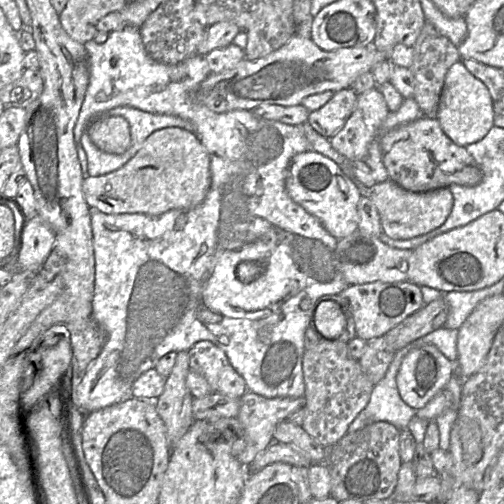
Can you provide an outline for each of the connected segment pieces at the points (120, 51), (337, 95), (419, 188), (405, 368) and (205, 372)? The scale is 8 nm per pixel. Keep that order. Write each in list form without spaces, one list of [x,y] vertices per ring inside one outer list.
[[[125,27],[111,32],[102,44],[92,39],[84,45],[88,52],[90,77],[73,134],[76,144],[80,144],[85,152],[87,149],[80,138],[91,126],[89,120],[94,116],[119,106],[146,112],[155,110],[153,106],[160,105],[176,108],[178,103],[184,103],[190,92],[211,74],[204,56],[195,55],[175,65],[153,60],[144,48],[138,28]]]
[[[351,88],[335,92],[326,104],[309,113],[306,123],[324,138],[331,139],[350,117],[357,97]]]
[[[424,116],[409,123],[399,125],[387,132],[381,139],[382,160],[389,179],[411,192],[426,192],[451,184],[475,186],[483,178],[483,172],[465,146],[455,144],[441,129],[434,116]]]
[[[431,344],[411,349],[396,377],[402,400],[413,409],[425,407],[436,394],[446,389],[454,374],[454,363]]]
[[[207,340],[196,342],[188,351],[190,369],[209,383],[212,391],[239,399],[247,391],[243,377],[230,364],[225,352]]]

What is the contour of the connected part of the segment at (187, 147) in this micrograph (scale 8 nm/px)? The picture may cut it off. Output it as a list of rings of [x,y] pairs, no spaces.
[[[168,127],[152,133],[137,153],[118,170],[103,176],[85,177],[82,189],[88,206],[102,213],[158,216],[169,210],[190,210],[200,205],[208,193],[210,183],[210,157],[197,136],[181,128]]]

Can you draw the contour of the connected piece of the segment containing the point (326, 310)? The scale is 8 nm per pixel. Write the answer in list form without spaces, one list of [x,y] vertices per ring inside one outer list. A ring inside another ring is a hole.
[[[335,301],[317,303],[313,320],[317,331],[329,340],[338,339],[346,327],[346,317]]]

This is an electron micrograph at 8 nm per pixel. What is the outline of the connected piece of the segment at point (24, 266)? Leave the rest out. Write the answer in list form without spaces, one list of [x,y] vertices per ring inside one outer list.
[[[38,214],[21,230],[16,270],[38,271],[55,246],[55,233]]]

